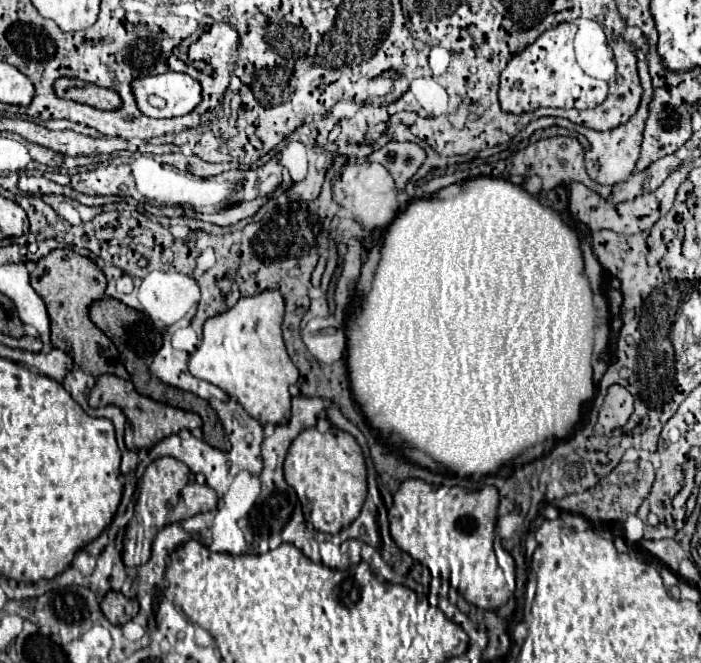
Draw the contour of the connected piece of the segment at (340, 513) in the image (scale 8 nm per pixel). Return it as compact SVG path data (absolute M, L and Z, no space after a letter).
M317 428L303 430L291 444L287 458L285 458L285 482L295 488L299 502L303 504L305 520L313 524L317 532L323 534L339 534L343 528L347 528L361 512L361 506L367 496L367 468L365 458L355 442L355 438L339 428L333 428L325 434L321 434Z

